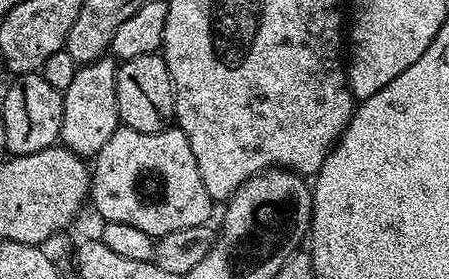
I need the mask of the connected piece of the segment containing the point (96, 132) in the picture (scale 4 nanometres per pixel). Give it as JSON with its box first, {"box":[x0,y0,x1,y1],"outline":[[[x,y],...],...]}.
{"box":[59,56,121,159],"outline":[[[110,56],[98,57],[87,65],[80,65],[73,75],[73,83],[62,90],[63,110],[61,111],[61,131],[59,141],[67,149],[72,149],[84,159],[95,154],[109,143],[109,135],[121,128],[117,111],[117,65]]]}

